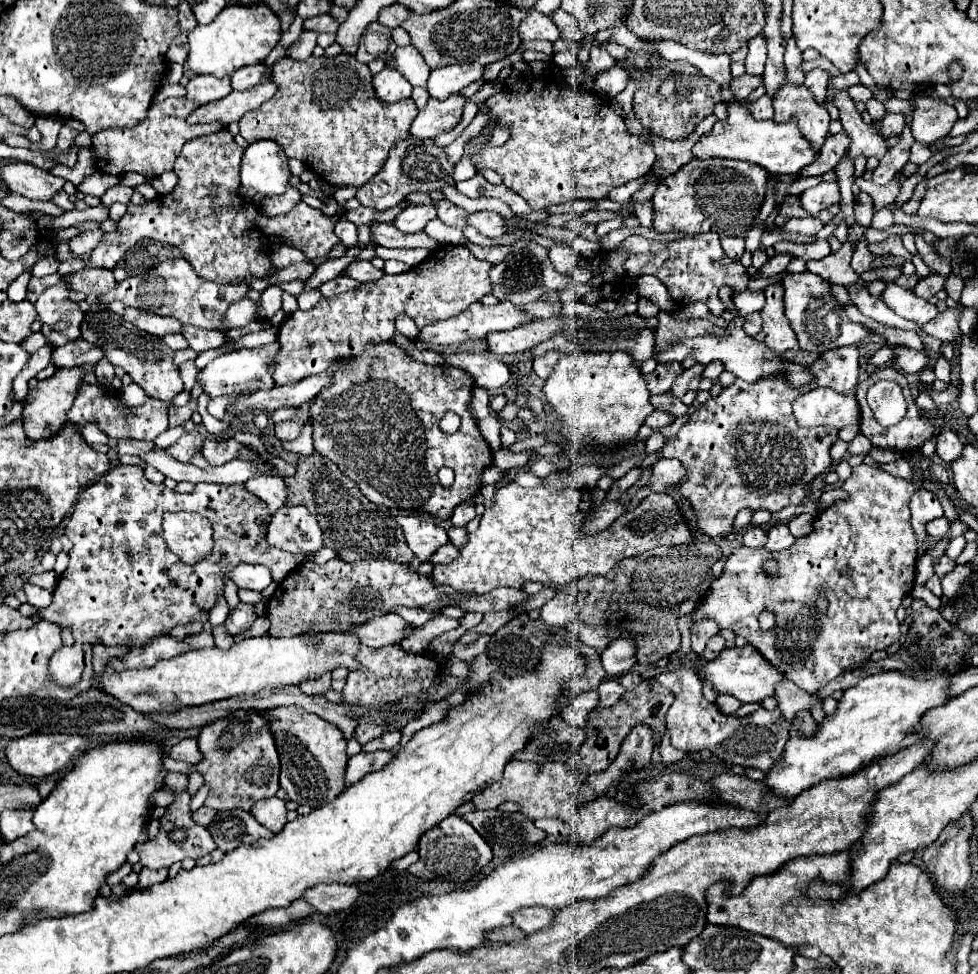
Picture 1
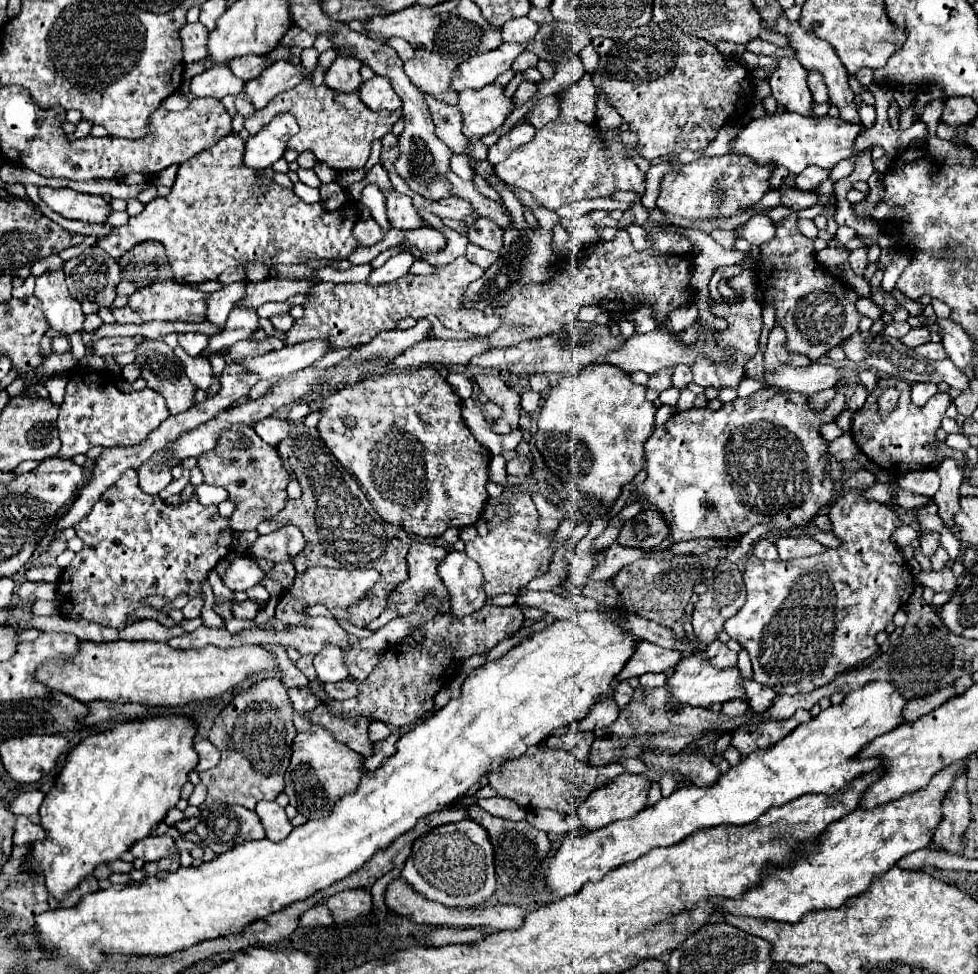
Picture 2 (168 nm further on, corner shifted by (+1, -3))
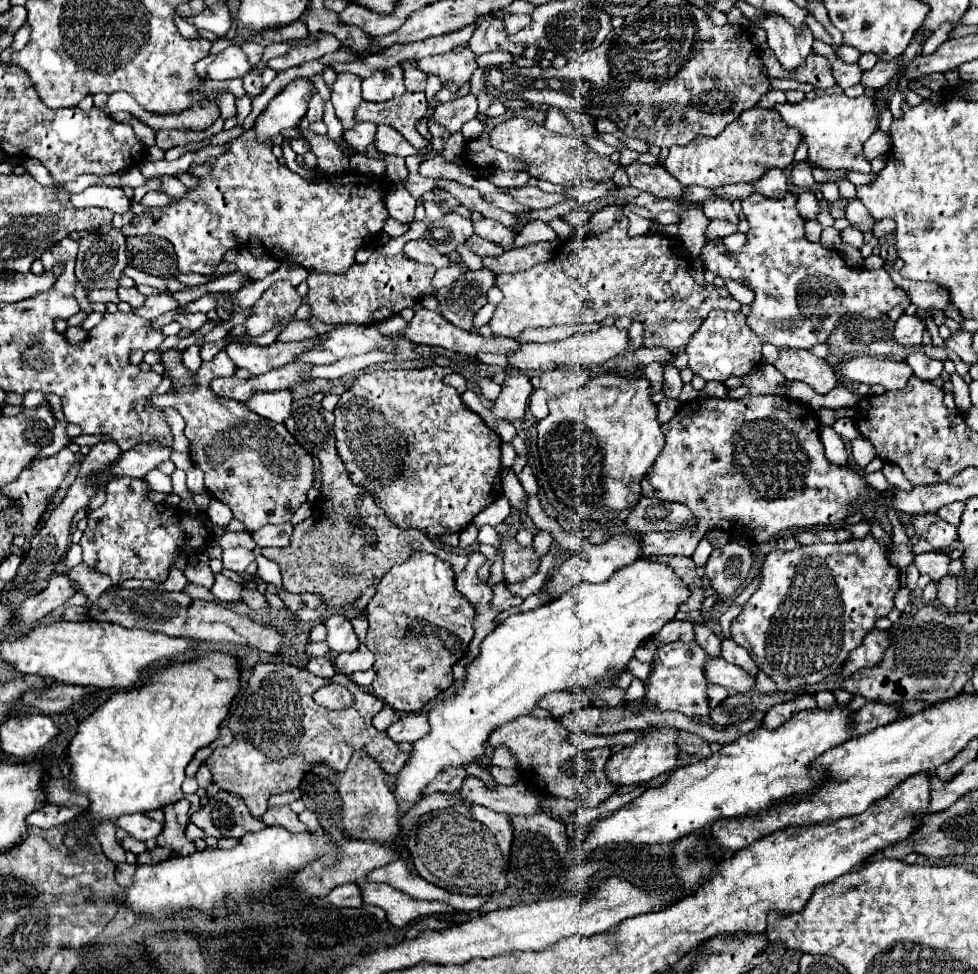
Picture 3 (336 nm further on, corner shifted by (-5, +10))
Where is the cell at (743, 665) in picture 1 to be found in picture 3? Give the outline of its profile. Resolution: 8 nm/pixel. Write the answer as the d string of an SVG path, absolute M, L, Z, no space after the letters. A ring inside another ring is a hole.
M670 642L666 646L658 646L656 658L652 662L652 674L644 682L646 692L642 696L640 712L654 710L654 712L664 712L664 710L678 710L690 718L696 716L706 716L710 712L710 706L706 702L706 688L708 684L704 682L704 662L710 660L696 642Z

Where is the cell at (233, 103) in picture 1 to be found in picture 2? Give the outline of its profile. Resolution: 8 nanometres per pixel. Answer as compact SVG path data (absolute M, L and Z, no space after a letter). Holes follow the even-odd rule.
M276 61L258 79L252 79L248 87L244 87L244 93L250 93L252 105L256 109L262 109L278 93L284 93L296 87L296 83L300 83L308 71L312 73L314 69L302 69L300 65Z

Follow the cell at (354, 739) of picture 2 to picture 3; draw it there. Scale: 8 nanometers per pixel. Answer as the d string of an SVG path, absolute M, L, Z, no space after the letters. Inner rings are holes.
M258 664L228 720L228 728L234 732L234 742L216 748L206 760L206 766L212 772L214 784L242 796L254 818L260 818L266 812L266 802L272 794L298 788L310 766L326 764L336 768L336 772L344 772L352 754L358 750L372 756L388 774L396 774L400 772L400 766L408 762L408 752L400 750L386 732L378 732L372 726L374 714L382 708L384 702L380 704L376 696L364 692L344 674L336 674L328 680L314 676L306 668ZM326 684L346 686L356 698L354 706L340 712L330 712L318 706L312 700L312 694Z

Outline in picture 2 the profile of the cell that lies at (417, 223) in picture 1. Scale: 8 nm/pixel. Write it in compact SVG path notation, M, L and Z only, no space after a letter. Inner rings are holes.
M414 193L412 201L414 201L414 209L418 213L420 211L430 211L430 213L438 215L440 219L458 219L458 221L464 221L466 215L474 213L470 203L466 203L464 199L458 199L458 197L446 197L446 199L440 199L440 201L428 201L422 195Z

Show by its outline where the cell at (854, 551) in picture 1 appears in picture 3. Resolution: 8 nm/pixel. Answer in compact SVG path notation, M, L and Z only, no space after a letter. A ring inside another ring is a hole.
M872 536L842 544L810 544L790 552L774 550L766 556L760 572L762 582L744 604L742 614L732 622L730 634L738 646L750 652L758 668L776 682L780 692L800 690L832 678L848 654L862 644L864 636L874 628L874 622L890 614L894 594L900 588L900 570L888 564L888 550Z

